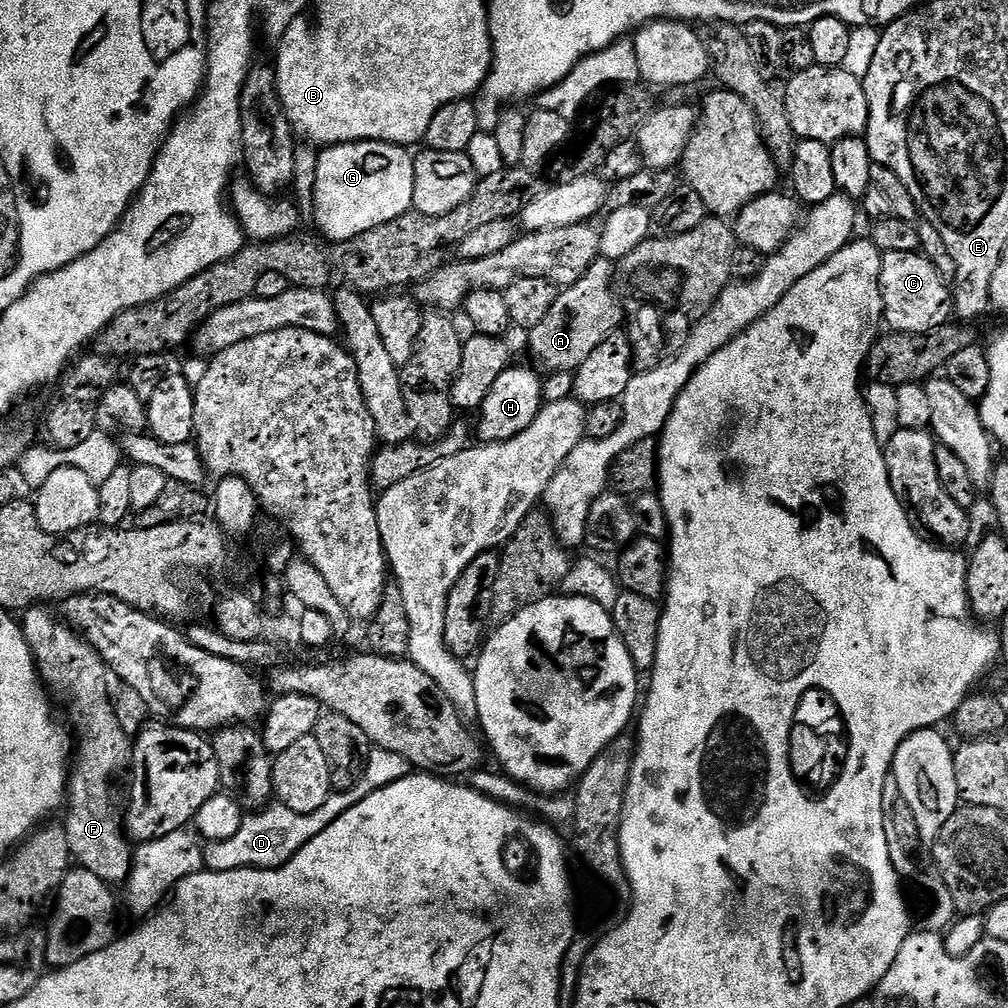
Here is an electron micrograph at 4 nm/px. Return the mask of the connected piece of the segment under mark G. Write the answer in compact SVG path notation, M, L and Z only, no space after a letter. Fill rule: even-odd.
M356 140L352 144L334 144L325 147L318 158L318 178L314 186L314 210L316 211L314 224L315 227L320 227L318 229L319 235L328 242L331 242L331 240L347 242L355 240L358 234L366 234L370 230L374 230L374 226L382 226L386 222L406 214L412 208L412 199L414 198L414 156L413 153L408 152L411 151L407 147L398 144L387 144L381 140Z

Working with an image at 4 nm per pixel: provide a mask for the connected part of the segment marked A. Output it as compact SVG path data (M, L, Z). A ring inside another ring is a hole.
M597 258L582 279L557 295L550 314L546 314L538 326L530 329L527 333L528 348L533 358L545 368L545 373L575 373L582 362L586 362L586 358L590 358L590 354L594 354L594 350L606 342L608 335L621 327L625 316L621 297L614 287L613 261Z

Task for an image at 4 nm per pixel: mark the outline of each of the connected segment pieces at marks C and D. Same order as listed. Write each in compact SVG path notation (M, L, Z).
M885 252L883 258L882 274L880 275L880 289L884 299L883 323L891 331L922 334L949 323L950 317L953 315L950 284L940 277L938 269L925 255L920 252Z
M373 747L365 773L352 789L337 791L328 799L326 806L322 806L322 810L314 810L314 814L294 814L294 810L290 810L286 805L273 802L255 814L245 815L242 826L238 826L238 830L230 838L203 845L205 869L209 872L229 872L239 868L280 868L290 858L294 858L294 854L298 854L298 850L302 850L306 842L322 834L322 830L326 830L330 822L334 822L342 814L346 814L346 810L362 802L362 798L366 798L374 790L398 782L403 776L409 775L409 772L410 766L406 758L390 750Z

